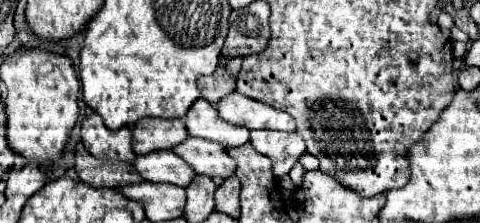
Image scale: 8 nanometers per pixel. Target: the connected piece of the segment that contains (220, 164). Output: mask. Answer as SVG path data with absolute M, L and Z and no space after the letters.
M189 136L185 142L173 148L173 152L183 158L197 174L229 178L235 174L235 162L227 156L227 150L217 142Z

